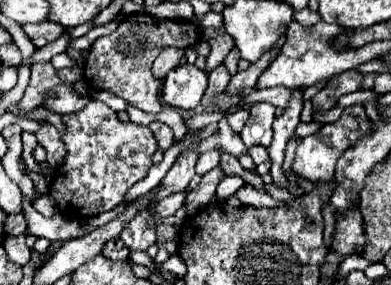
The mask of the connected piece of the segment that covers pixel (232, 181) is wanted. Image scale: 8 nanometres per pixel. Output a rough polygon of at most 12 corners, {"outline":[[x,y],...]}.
{"outline":[[224,176],[216,194],[227,200],[244,184],[240,176]]}

